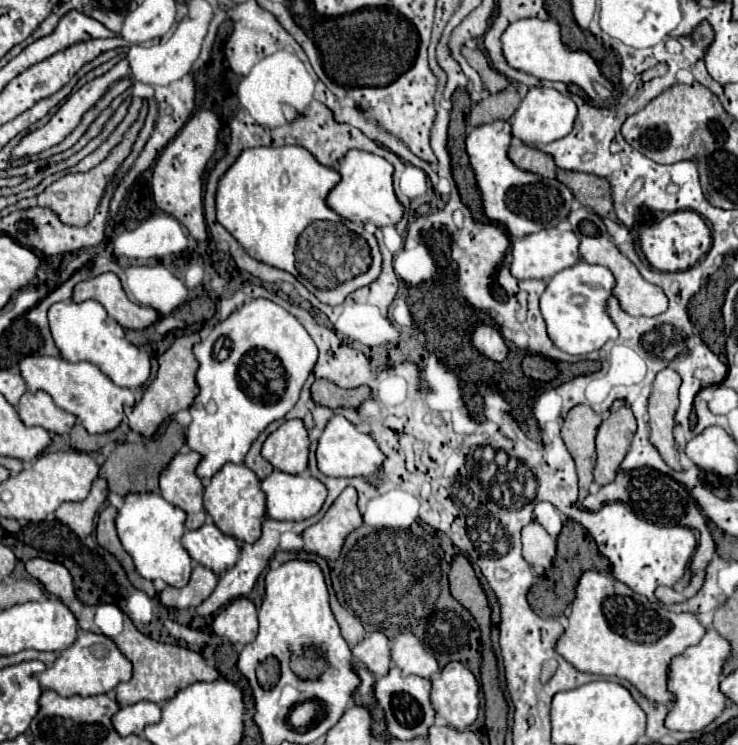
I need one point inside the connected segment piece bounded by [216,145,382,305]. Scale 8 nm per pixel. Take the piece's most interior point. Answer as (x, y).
(269, 196)

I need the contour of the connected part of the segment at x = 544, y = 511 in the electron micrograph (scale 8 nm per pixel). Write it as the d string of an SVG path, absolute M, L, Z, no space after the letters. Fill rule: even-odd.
M548 501L536 503L534 517L552 537L558 537L558 533L562 529L562 513L552 503L548 503Z

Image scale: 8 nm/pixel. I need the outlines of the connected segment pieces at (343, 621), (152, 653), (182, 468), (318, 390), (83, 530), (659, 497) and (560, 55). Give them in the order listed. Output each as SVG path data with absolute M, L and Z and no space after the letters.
M332 593L330 595L330 607L332 607L332 613L340 625L340 631L342 631L342 637L348 641L348 645L356 645L364 639L364 627L362 627L362 621L354 615L350 615L336 599L336 595Z
M130 617L124 619L124 631L118 637L114 637L114 643L118 645L118 649L128 657L128 661L134 667L132 679L126 683L120 683L116 687L116 703L120 707L126 707L126 705L132 705L138 701L164 703L164 701L172 699L180 689L184 689L196 681L216 681L220 677L218 671L214 667L208 667L198 653L176 647L176 645L158 643L158 641L152 641L150 637L142 635L132 625Z
M190 451L186 455L178 453L160 473L160 495L172 505L186 511L186 529L198 529L204 525L206 511L202 505L202 481L196 477L196 467L200 455Z
M316 379L312 385L312 399L316 405L336 409L336 407L358 407L364 399L370 397L370 389L366 385L356 389L342 389L326 379Z
M98 477L92 485L90 495L84 501L60 505L56 509L56 519L68 525L80 539L84 539L94 531L94 517L100 505L106 501L106 497L108 497L108 483L102 477Z
M644 467L644 469L632 469L632 471L618 471L616 479L610 485L604 485L596 495L588 495L582 501L582 505L588 511L598 511L604 503L612 503L612 501L626 503L638 517L642 517L644 521L650 521L654 525L684 525L684 527L696 529L700 533L698 551L692 555L692 561L690 561L690 571L692 571L690 583L680 593L676 593L672 587L658 587L656 589L656 599L660 603L666 603L666 605L682 603L682 601L694 597L698 593L698 589L702 587L704 569L712 561L712 557L716 553L714 539L712 539L712 535L708 531L708 525L706 525L706 517L702 515L702 511L700 511L698 503L694 501L694 497L680 483L676 483L672 477L668 477L668 475L660 473L660 471Z
M520 19L514 21L506 27L506 31L500 37L502 41L502 55L506 63L518 71L524 71L528 75L534 75L538 79L548 79L548 81L562 81L562 83L574 83L582 87L590 97L596 97L594 83L600 83L608 89L612 85L602 77L600 67L596 61L584 53L584 51L570 51L562 39L560 39L560 27L556 21L540 21L540 19Z

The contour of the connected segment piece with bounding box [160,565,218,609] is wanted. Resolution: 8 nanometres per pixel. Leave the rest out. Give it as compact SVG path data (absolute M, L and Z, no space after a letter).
M196 565L192 569L192 577L190 583L186 587L166 587L160 593L160 601L166 607L174 607L174 609L188 609L188 607L198 607L204 599L208 599L208 595L212 593L212 589L216 587L218 575L212 573L210 569Z

